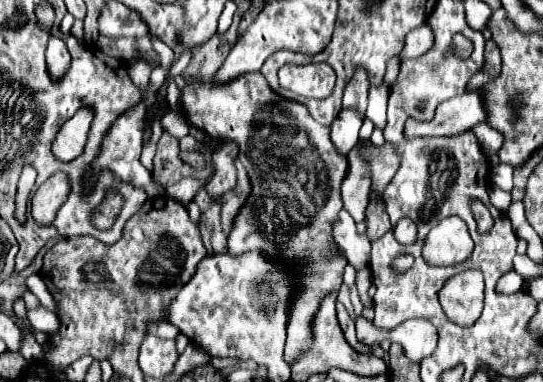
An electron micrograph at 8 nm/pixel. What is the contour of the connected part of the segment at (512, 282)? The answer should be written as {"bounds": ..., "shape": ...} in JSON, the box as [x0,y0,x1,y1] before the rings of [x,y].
{"bounds":[496,271,524,289],"shape":[[[510,271],[508,275],[504,275],[500,279],[500,283],[496,283],[496,289],[522,289],[522,287],[524,287],[524,277],[520,277],[514,271]]]}

